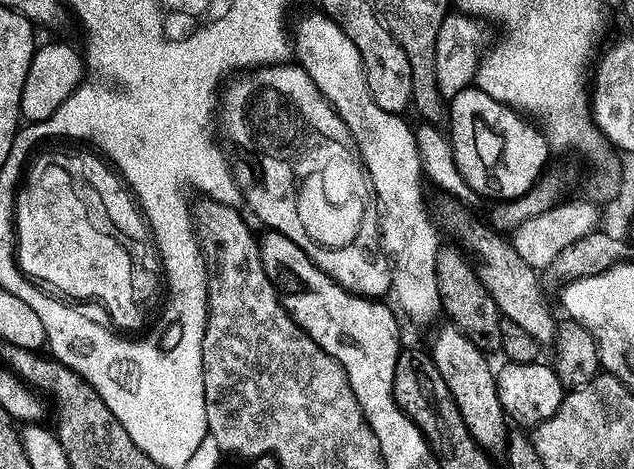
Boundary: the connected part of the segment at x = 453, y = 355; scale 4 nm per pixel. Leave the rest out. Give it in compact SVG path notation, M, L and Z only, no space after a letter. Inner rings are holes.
M446 325L439 333L432 358L436 369L440 369L440 377L444 377L444 385L448 385L448 393L452 393L460 409L460 417L464 417L464 425L475 443L490 453L494 453L497 447L499 450L508 438L508 416L500 405L496 371L493 366L490 368L490 363L486 360L489 358L453 325Z

